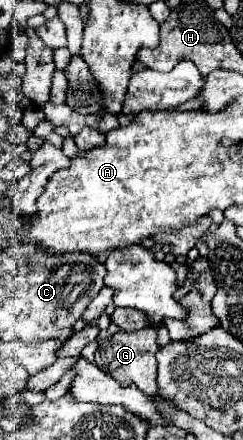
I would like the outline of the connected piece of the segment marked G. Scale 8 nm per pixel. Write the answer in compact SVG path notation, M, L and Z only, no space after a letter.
M144 327L144 329L132 331L132 333L118 331L116 335L106 337L98 345L94 363L100 369L104 369L108 375L112 375L122 387L128 387L128 385L134 383L146 395L156 395L156 367L158 367L156 351L158 351L156 327Z

